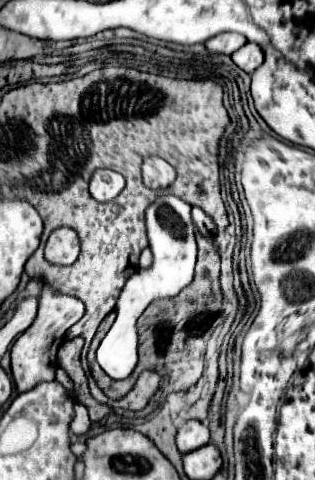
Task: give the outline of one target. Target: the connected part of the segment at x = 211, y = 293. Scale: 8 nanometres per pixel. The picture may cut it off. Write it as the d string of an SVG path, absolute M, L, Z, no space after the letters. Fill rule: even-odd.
M198 235L198 263L196 275L190 287L186 287L178 297L166 301L154 301L138 319L138 371L154 369L164 381L160 385L160 395L186 391L202 377L204 369L204 351L212 335L212 319L216 321L218 303L220 303L220 257L212 239ZM154 317L154 321L150 319ZM152 321L152 323L150 323ZM150 325L150 327L148 327Z

